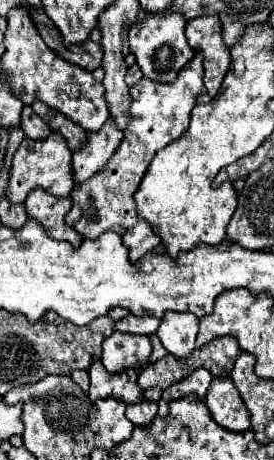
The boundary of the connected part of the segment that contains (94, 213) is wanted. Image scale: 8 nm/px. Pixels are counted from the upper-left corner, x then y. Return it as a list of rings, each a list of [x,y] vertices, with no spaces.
[[[194,56],[192,64],[180,72],[180,76],[172,84],[156,84],[154,80],[140,80],[130,88],[132,106],[130,106],[130,122],[124,130],[124,140],[108,160],[106,168],[102,168],[92,180],[84,184],[76,184],[72,190],[72,210],[66,214],[66,224],[80,232],[84,238],[98,238],[102,232],[118,232],[122,236],[124,246],[130,250],[130,260],[140,260],[146,252],[154,250],[160,244],[160,236],[154,234],[150,224],[138,216],[134,192],[138,184],[156,156],[160,148],[174,142],[190,124],[190,112],[196,106],[196,98],[204,92],[202,84],[204,68],[200,56]]]

